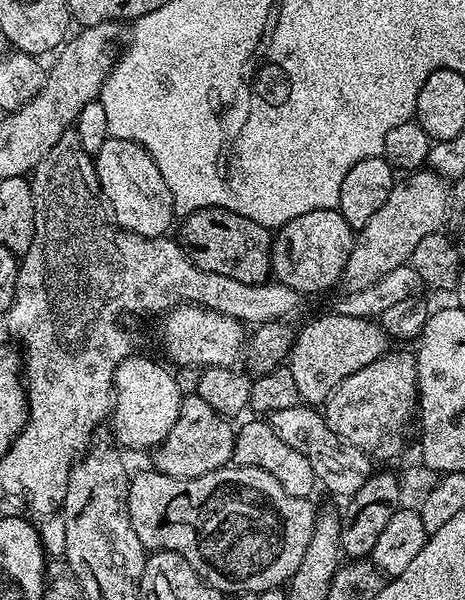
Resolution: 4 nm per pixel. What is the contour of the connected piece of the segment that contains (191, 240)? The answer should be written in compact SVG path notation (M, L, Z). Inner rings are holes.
M221 207L198 209L183 216L178 242L198 269L232 277L246 285L269 282L272 275L272 237L267 227Z

